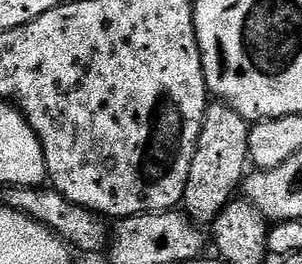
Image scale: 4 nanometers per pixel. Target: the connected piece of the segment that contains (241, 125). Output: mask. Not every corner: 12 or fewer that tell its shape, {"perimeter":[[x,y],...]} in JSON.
{"perimeter":[[212,101],[182,211],[211,225],[246,178],[249,120]]}

